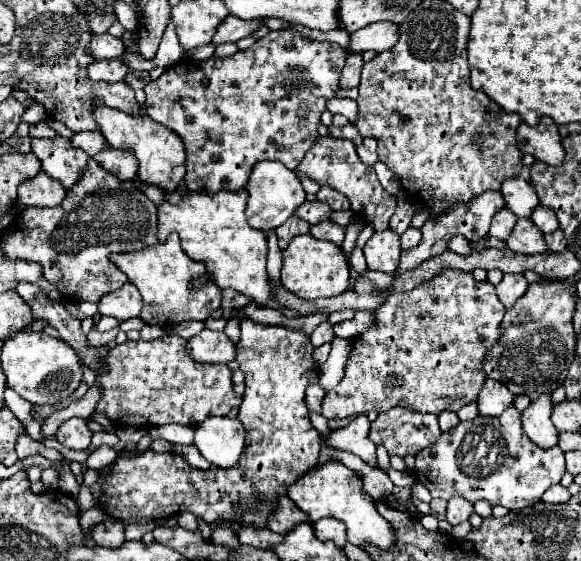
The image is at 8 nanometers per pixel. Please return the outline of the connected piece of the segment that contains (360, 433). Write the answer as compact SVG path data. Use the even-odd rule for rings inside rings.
M360 414L348 426L334 430L328 436L328 440L324 440L324 444L352 452L358 458L362 458L368 466L376 466L376 454L372 454L374 444L368 438L368 430L370 430L370 420L366 414Z

